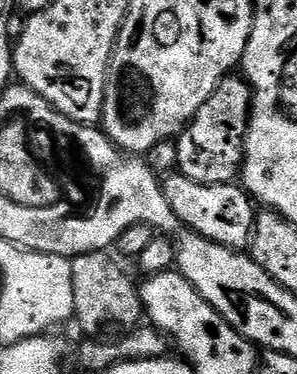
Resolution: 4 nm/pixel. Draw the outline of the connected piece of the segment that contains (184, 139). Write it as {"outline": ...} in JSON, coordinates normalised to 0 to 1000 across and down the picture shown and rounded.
{"outline":[[[808,198],[758,203],[593,374],[603,468],[684,492],[785,489],[815,460],[822,364],[845,302],[848,235],[835,217]]]}

